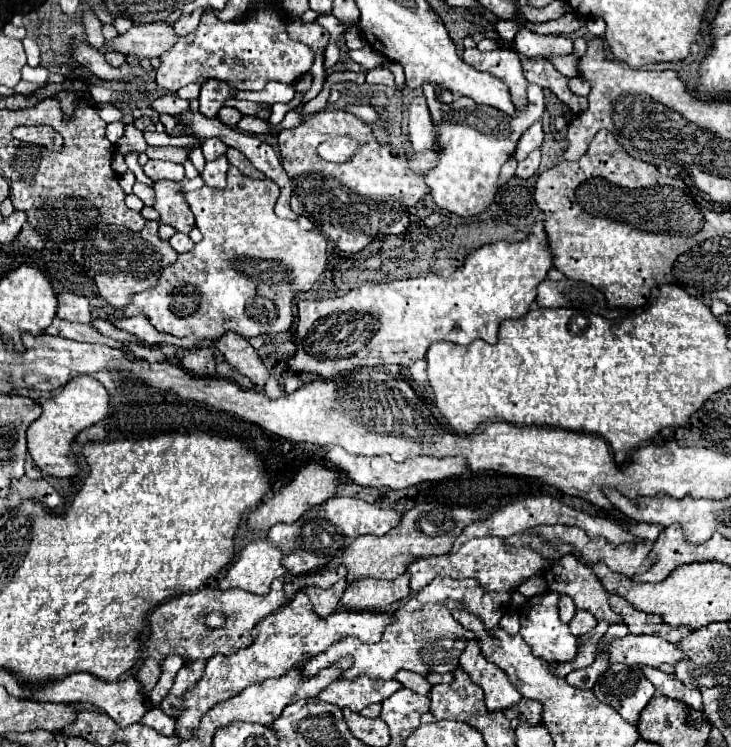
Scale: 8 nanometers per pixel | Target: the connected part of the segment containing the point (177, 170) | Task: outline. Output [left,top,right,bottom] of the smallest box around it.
[144,160,184,182]

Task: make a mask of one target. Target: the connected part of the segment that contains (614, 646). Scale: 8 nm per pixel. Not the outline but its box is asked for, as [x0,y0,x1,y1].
[608,636,682,666]

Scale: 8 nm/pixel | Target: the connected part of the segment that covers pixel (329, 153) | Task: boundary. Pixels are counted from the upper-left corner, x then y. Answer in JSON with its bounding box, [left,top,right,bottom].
[318,138,356,164]

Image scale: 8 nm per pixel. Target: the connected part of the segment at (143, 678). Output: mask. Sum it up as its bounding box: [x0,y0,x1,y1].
[136,658,162,694]

